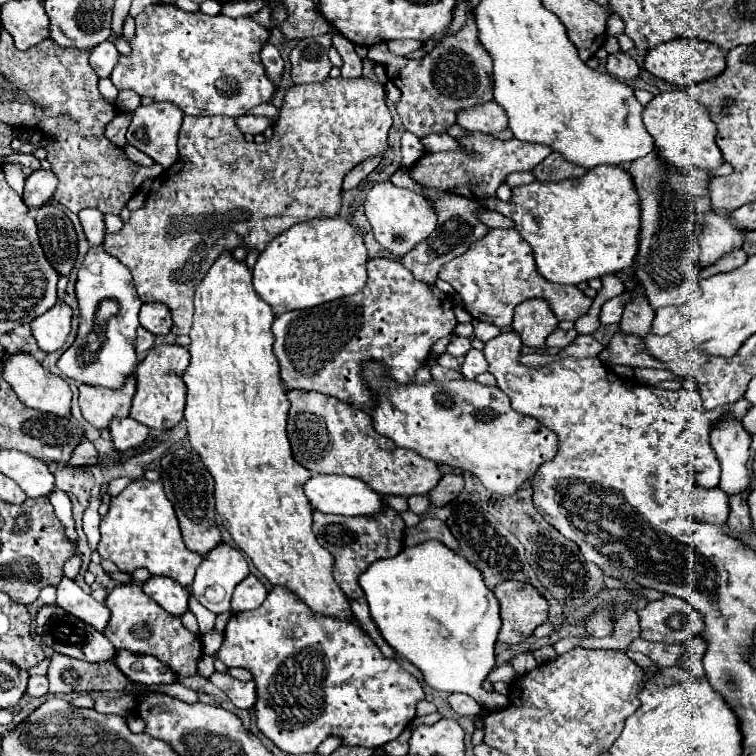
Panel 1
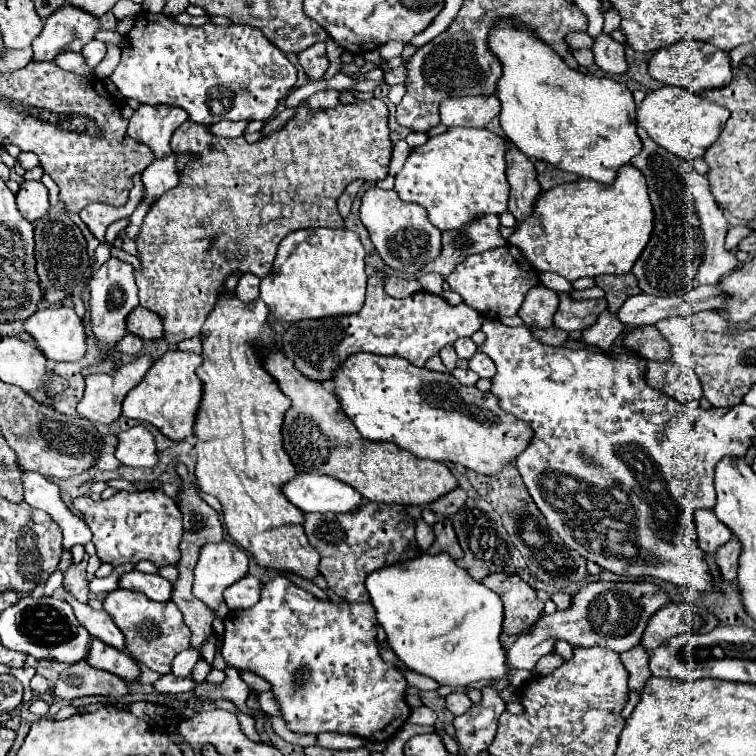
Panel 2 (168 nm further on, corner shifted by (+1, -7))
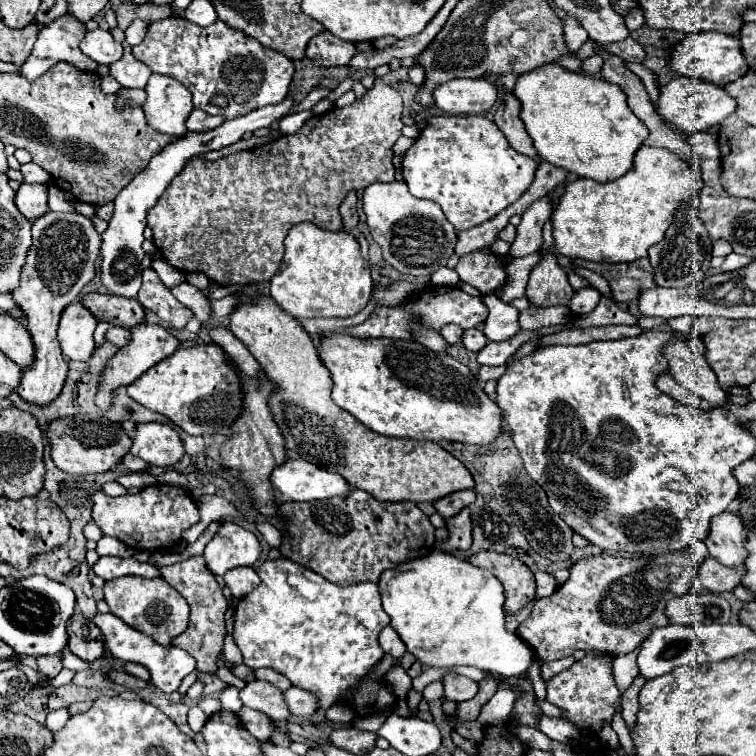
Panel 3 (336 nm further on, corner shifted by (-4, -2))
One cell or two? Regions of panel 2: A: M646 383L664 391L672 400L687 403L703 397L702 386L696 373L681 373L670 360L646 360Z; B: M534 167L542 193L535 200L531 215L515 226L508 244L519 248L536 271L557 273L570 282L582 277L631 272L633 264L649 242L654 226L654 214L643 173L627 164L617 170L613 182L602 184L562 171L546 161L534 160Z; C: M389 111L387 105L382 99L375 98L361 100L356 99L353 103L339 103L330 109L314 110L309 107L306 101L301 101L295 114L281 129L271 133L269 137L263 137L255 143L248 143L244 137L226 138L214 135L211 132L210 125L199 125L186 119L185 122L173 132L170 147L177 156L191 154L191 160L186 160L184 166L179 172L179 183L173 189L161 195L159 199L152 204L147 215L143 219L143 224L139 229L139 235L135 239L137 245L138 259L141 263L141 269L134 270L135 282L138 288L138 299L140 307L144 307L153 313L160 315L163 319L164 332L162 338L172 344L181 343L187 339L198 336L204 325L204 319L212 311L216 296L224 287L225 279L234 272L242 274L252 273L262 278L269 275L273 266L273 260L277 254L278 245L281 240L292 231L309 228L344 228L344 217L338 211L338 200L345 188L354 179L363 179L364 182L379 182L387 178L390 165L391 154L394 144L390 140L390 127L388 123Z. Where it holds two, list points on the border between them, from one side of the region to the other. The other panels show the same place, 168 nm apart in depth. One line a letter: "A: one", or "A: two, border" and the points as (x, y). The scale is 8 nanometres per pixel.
A: one
B: two, border (580, 178), (563, 182), (542, 191)
C: one

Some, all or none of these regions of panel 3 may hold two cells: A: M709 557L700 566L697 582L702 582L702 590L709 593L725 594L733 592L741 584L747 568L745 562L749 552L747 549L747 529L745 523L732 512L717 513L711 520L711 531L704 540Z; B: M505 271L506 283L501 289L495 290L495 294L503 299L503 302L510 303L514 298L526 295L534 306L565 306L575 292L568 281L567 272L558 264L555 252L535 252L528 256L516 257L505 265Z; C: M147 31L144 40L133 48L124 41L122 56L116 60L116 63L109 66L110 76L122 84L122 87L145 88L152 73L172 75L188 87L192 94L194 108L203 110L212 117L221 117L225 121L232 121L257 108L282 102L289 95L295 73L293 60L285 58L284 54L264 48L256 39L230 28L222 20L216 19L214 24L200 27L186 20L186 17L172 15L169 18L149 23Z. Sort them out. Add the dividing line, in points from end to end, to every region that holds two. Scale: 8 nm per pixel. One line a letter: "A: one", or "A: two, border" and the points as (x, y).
A: two, border (709, 557), (711, 556), (729, 567), (740, 564), (744, 565)
B: two, border (540, 252), (536, 263), (527, 275), (525, 294)
C: two, border (131, 48), (131, 53), (153, 72)

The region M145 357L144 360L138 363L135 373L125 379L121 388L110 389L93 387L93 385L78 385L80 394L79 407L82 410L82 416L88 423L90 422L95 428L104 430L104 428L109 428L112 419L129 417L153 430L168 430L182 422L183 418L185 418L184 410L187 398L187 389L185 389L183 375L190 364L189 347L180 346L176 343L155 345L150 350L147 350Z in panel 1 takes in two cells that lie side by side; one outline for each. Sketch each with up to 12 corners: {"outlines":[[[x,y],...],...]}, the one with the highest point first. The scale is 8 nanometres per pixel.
{"outlines":[[[155,345],[135,370],[129,418],[182,422],[189,347]],[[136,378],[118,389],[78,385],[81,414],[93,427],[129,417]]]}

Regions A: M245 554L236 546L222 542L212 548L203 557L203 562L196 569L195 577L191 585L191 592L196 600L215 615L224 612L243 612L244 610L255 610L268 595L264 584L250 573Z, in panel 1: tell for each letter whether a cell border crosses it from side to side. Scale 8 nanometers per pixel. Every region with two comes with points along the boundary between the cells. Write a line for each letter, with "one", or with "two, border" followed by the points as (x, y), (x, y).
A: two, border (250, 574), (233, 588), (230, 599), (231, 610)

